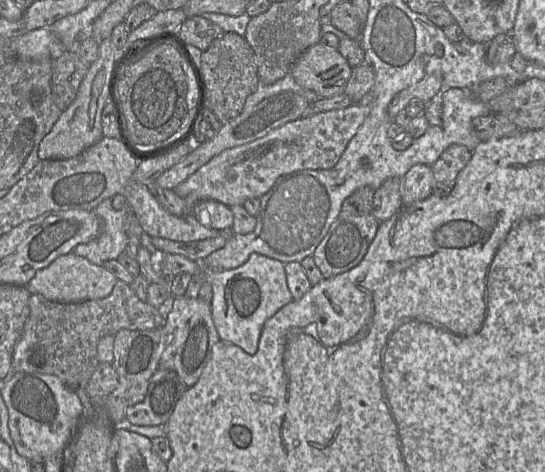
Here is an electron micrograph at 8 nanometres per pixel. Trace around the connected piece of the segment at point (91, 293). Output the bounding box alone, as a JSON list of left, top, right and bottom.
[26,253,118,303]

